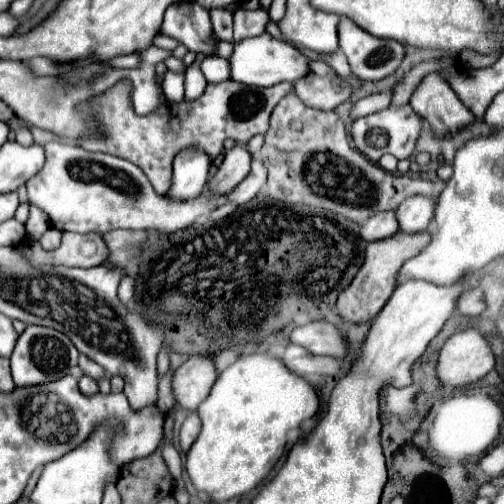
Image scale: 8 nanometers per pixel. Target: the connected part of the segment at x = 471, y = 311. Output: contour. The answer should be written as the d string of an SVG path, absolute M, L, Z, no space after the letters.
M472 288L468 290L460 302L458 302L458 312L464 314L464 316L478 316L486 310L486 302L484 302L484 292L482 288Z

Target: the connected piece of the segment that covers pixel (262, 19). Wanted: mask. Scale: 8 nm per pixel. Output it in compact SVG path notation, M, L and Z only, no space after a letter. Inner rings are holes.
M236 10L234 12L234 40L240 42L250 36L260 36L264 34L266 22L268 22L268 12L260 10Z

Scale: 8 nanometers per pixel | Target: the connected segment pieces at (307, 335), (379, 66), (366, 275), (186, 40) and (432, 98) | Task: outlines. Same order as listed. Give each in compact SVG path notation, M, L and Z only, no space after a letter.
M316 320L306 326L294 328L290 334L290 340L318 356L334 356L334 358L348 356L346 338L334 324L330 324L326 320Z
M342 16L338 24L338 42L350 62L352 74L360 80L382 80L392 74L404 58L404 46L400 42L376 38L346 16Z
M416 232L416 234L394 234L386 240L376 240L370 242L366 248L366 258L364 264L360 268L360 272L356 274L356 278L352 280L352 284L340 292L338 302L336 302L336 312L348 322L348 324L358 324L358 322L366 322L372 320L380 308L384 308L384 304L388 302L388 296L392 296L392 292L398 286L398 272L404 266L406 260L414 258L416 254L420 254L424 248L428 246L428 232Z
M174 2L166 8L160 32L184 44L190 52L212 56L216 42L212 40L212 22L208 10L194 2Z
M436 72L426 74L412 94L412 108L432 124L438 136L458 130L472 120L472 112L458 100L446 80L440 80Z

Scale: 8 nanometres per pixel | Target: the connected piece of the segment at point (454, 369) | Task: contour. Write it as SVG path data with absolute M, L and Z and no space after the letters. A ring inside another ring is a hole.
M474 328L456 332L438 356L438 376L446 386L464 386L484 378L496 366L488 340Z

